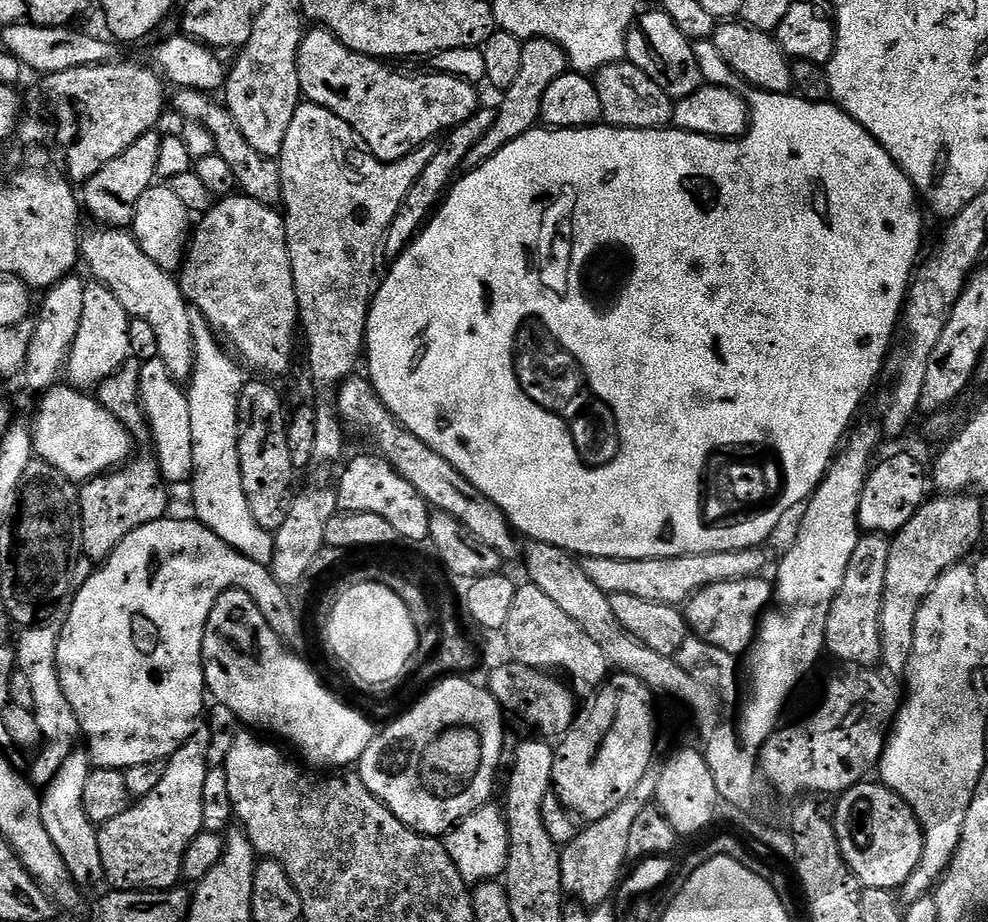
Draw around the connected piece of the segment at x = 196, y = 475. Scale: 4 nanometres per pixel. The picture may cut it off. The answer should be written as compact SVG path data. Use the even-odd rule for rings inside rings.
M197 323L193 327L192 338L194 366L186 384L186 393L193 434L190 483L194 490L196 519L246 558L265 566L271 565L276 537L254 522L254 514L250 514L250 502L246 502L246 490L242 486L242 466L238 454L238 406L246 377L240 373L241 365L225 351L207 324Z

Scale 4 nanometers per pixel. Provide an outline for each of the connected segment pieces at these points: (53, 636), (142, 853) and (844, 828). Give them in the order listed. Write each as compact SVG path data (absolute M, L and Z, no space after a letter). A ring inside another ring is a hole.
M72 596L62 597L56 603L56 614L44 625L38 624L31 628L23 629L23 632L15 645L16 661L21 677L24 676L30 692L30 711L35 718L35 724L39 728L41 739L48 741L49 750L57 756L40 756L33 766L32 774L28 776L33 787L44 788L56 776L58 769L64 761L64 757L71 755L71 741L79 741L81 737L80 723L77 715L69 704L64 691L61 688L60 675L57 672L57 642L64 629L69 610L72 608Z
M197 730L192 733L191 740L184 744L180 749L169 756L164 764L164 773L162 774L162 782L158 782L158 786L154 786L154 790L150 790L150 794L139 797L129 808L126 814L118 814L118 818L110 818L110 822L106 822L99 829L100 837L98 838L98 850L102 850L102 866L107 883L112 883L111 887L116 890L167 890L177 887L178 881L182 876L184 866L184 855L190 846L190 842L195 836L200 835L202 831L202 786L206 783L206 774L209 770L208 763L208 741L203 731Z
M861 782L835 801L834 823L844 861L864 888L900 890L922 858L924 832L907 802L883 782Z

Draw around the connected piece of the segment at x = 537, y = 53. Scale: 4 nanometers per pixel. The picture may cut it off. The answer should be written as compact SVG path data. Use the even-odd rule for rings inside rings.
M529 40L522 50L522 67L518 69L518 78L514 81L514 86L510 86L503 93L504 101L496 108L496 121L486 134L478 140L478 146L470 150L470 154L464 160L464 168L471 170L482 166L498 150L510 146L514 138L522 138L530 129L537 127L541 123L540 111L542 110L542 94L546 94L546 89L554 78L558 78L568 68L568 58L563 50L554 42L549 40Z

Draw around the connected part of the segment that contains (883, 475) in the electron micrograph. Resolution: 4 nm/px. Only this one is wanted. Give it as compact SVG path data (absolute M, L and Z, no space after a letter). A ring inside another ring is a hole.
M904 452L878 464L869 471L864 483L862 502L858 506L858 520L865 533L895 534L903 530L906 522L910 522L910 518L914 518L916 511L924 505L930 492L930 476L926 468L924 472L923 466Z

